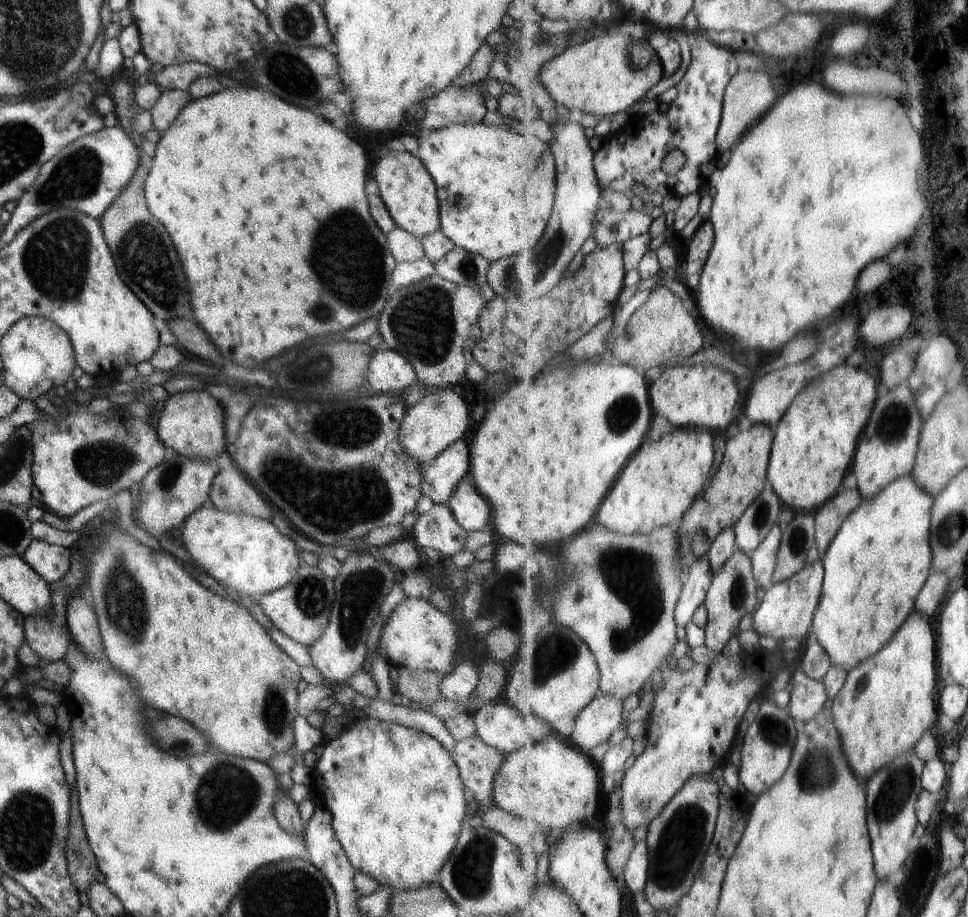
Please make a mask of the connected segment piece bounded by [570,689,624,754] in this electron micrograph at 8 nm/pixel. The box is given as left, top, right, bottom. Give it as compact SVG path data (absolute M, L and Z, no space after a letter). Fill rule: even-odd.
M602 689L587 709L575 722L575 731L570 740L588 754L598 745L609 740L623 724L624 700L606 694Z

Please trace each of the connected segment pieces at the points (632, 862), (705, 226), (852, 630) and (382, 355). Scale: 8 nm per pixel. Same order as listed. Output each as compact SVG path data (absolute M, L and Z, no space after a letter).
M647 838L635 846L626 869L626 885L632 890L633 894L636 894L636 898L644 896L648 880L650 880L652 862L648 842L649 839Z
M704 219L701 226L693 235L689 252L687 253L687 288L699 290L702 280L703 270L707 265L708 259L714 246L716 238L715 226L711 219Z
M914 475L905 476L892 482L874 500L865 500L844 522L840 534L826 554L824 596L816 611L814 624L815 633L831 656L834 666L852 670L862 660L878 656L878 652L890 642L892 634L896 634L908 620L916 606L918 594L928 582L930 568L934 570L935 550L932 548L931 530L935 504L934 496L916 482Z
M381 344L376 346L370 358L366 382L367 387L374 394L402 394L416 381L415 370L404 356Z

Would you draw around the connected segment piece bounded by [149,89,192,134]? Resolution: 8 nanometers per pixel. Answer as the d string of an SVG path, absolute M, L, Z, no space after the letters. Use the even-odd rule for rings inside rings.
M170 89L163 90L162 96L156 100L156 106L149 111L152 115L153 127L160 133L166 132L174 118L180 114L180 110L192 100L187 90Z

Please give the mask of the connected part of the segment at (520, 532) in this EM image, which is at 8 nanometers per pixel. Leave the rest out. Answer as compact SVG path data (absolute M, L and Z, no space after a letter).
M615 360L588 362L568 372L514 382L502 398L496 398L488 406L488 414L484 414L484 422L480 422L476 438L472 438L473 482L488 501L490 523L501 540L527 546L552 544L586 530L601 507L600 502L610 494L650 432L652 404L646 376L640 376L637 368Z

